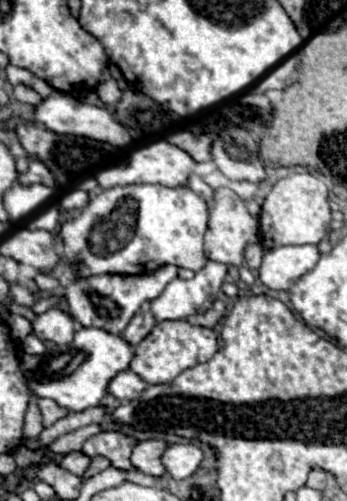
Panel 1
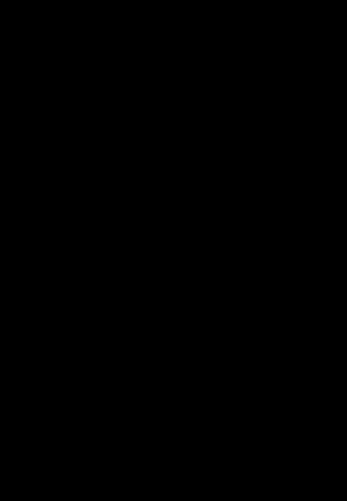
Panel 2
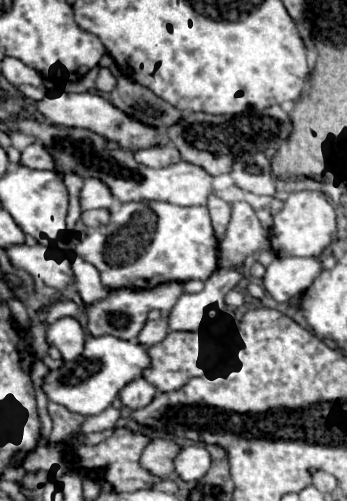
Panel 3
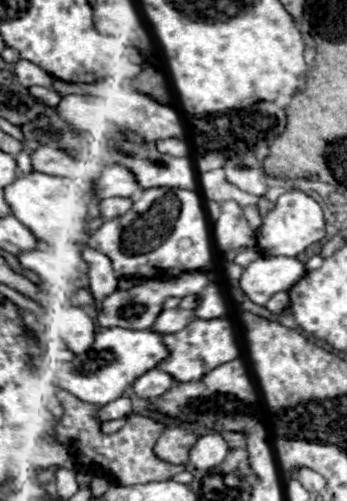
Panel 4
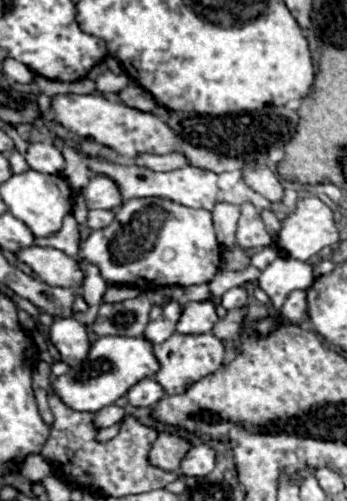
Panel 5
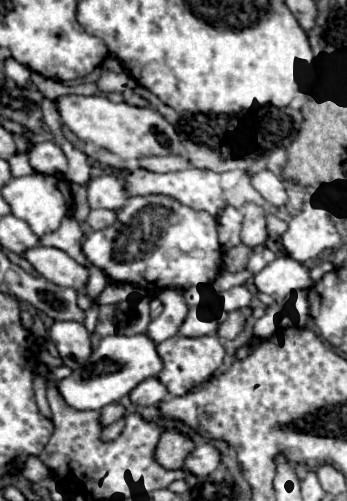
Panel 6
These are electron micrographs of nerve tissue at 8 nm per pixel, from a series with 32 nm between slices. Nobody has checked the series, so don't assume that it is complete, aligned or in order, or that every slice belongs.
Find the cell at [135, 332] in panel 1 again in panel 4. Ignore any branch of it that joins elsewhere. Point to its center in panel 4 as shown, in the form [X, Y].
[169, 322]

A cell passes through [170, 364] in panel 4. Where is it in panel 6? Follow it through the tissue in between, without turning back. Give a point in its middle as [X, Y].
[187, 363]

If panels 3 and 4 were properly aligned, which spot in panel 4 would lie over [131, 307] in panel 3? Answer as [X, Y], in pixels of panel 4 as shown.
[143, 297]

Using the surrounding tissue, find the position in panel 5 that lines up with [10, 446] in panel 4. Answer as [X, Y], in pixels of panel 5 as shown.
[0, 442]

